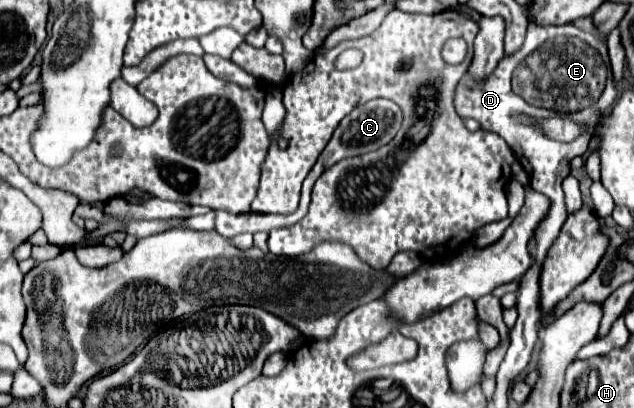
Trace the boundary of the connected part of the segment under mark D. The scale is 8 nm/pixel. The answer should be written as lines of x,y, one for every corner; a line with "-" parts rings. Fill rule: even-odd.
534,19
530,21
528,25
528,31
526,31
526,39
522,43
522,47
512,53
512,55
504,55
500,59
500,63
496,65
496,69
484,77
484,79
474,79
470,73
466,73
458,87
456,87
456,97
454,97
454,105
456,105
456,113
460,117
472,117
476,119
484,131
494,131
498,133
510,147
512,151
516,153
518,161
524,165
524,169
528,171
530,175
530,185
534,191
538,193
544,193
550,201
552,201
552,211
548,213
548,219
544,219
544,225
540,225
536,229
536,239
532,239
532,255
536,255
536,259
544,261
546,253
548,253
548,247
554,243
558,231
562,229
568,213
566,213
566,207
564,207
564,191
562,191
562,181
564,177
570,175
570,161
576,157
576,155
584,155
588,151
588,145
590,145
590,139
592,139
592,133
594,133
594,127
598,125
602,113
614,103
616,99
616,87
614,87
614,81
612,81
612,73
610,73
610,67
608,67
608,77
606,77
606,87
600,95
600,99
596,101
596,105
592,107
586,107
584,111
578,111
578,113
570,113
568,119
580,123
584,127
584,131
570,143
560,143
560,141
552,141
548,135
542,133
542,129
536,129
536,127
530,127
530,125
524,125
516,119
516,115
528,115
536,121
542,121
542,111
540,107
528,107
528,103
524,103
524,99
520,99
518,95
512,95
512,89
510,89
510,77
514,69
518,66
518,63
522,62
527,56
528,51
534,51
536,47
540,47
540,43
546,43
548,39
556,37
560,27
556,25
538,25

